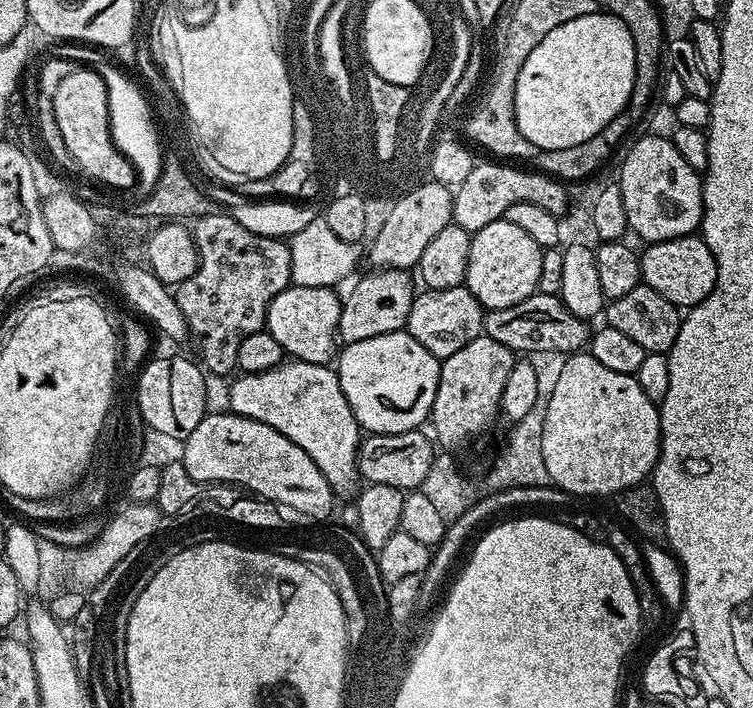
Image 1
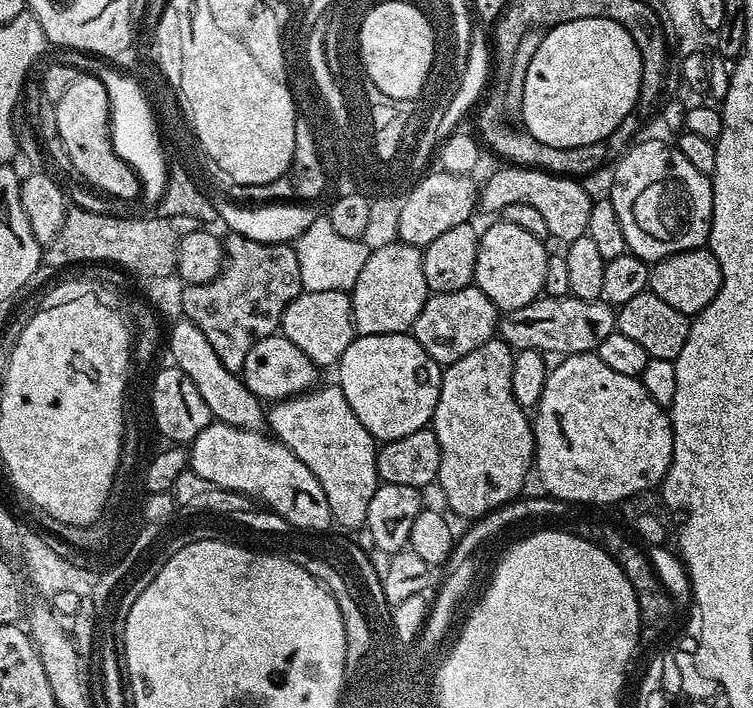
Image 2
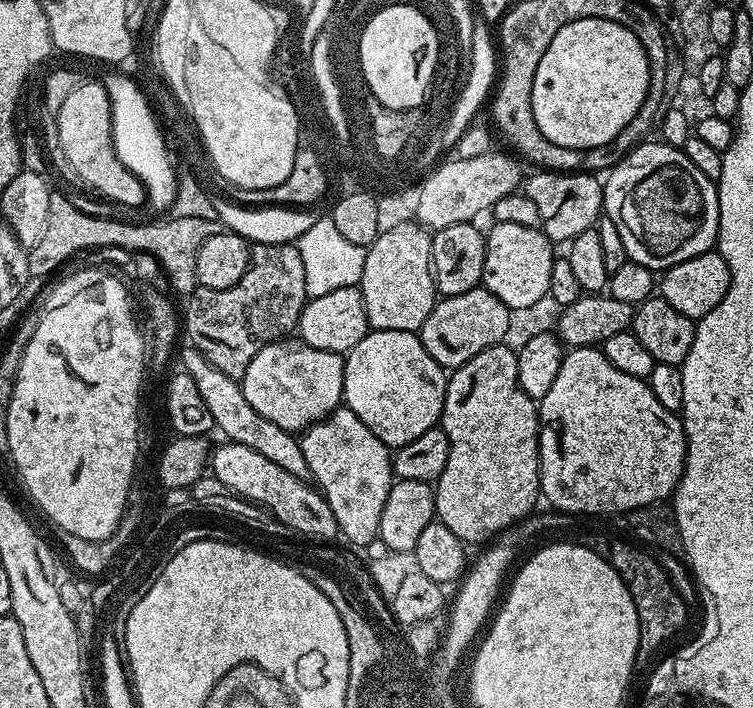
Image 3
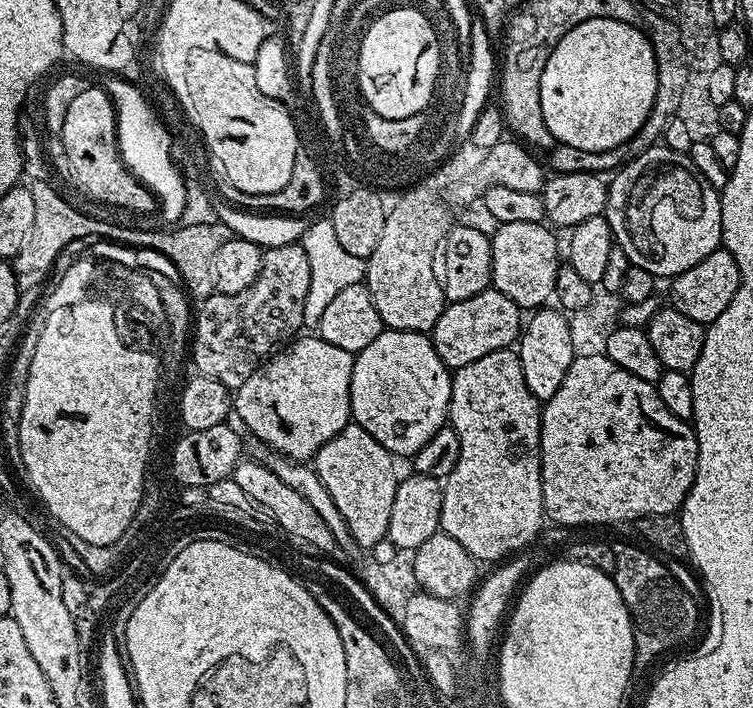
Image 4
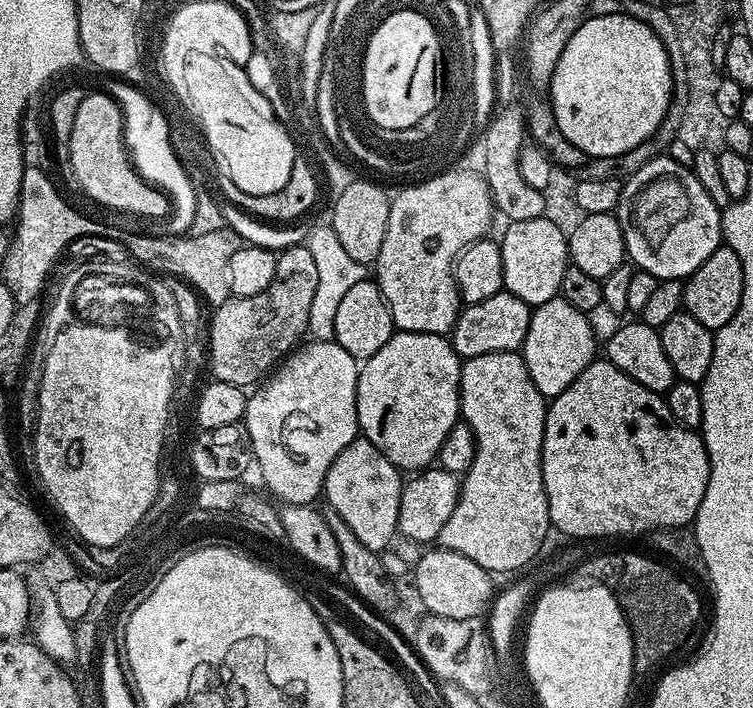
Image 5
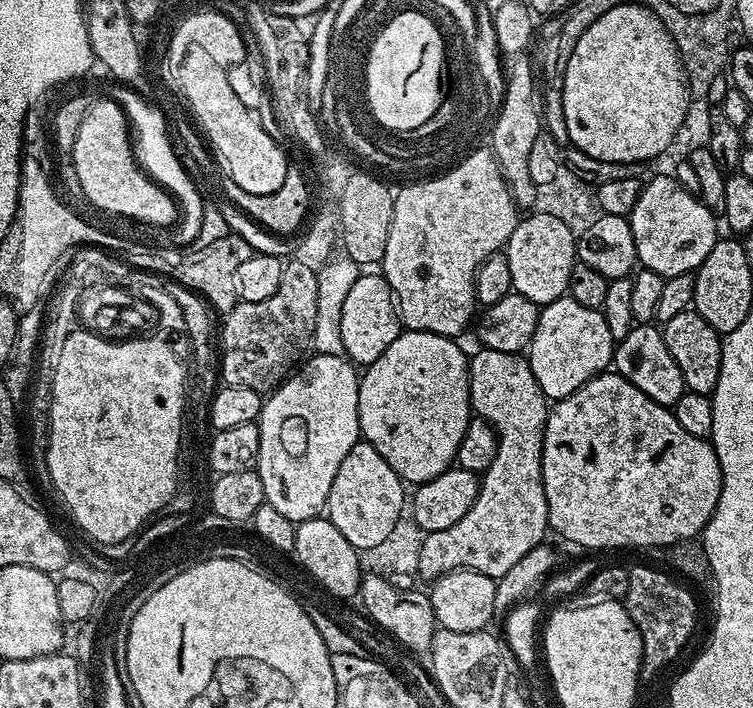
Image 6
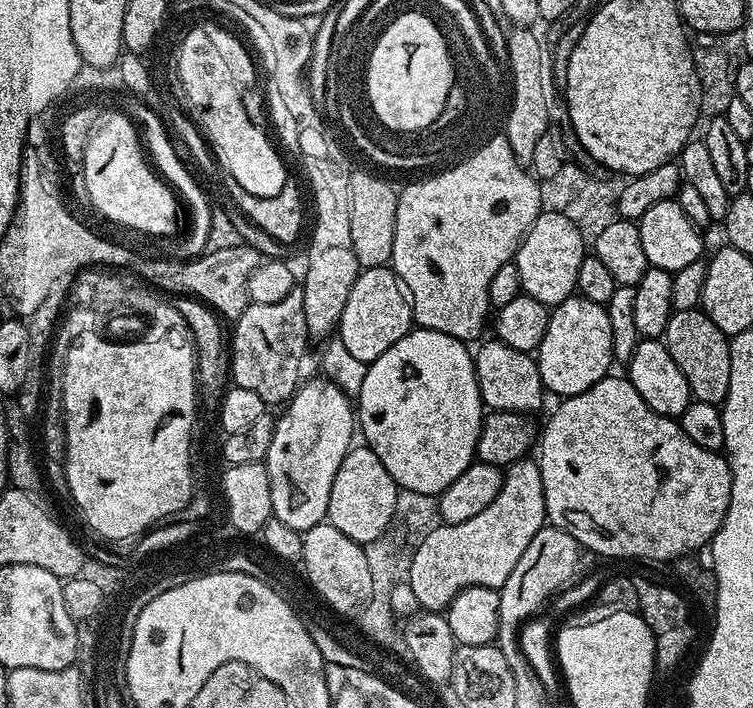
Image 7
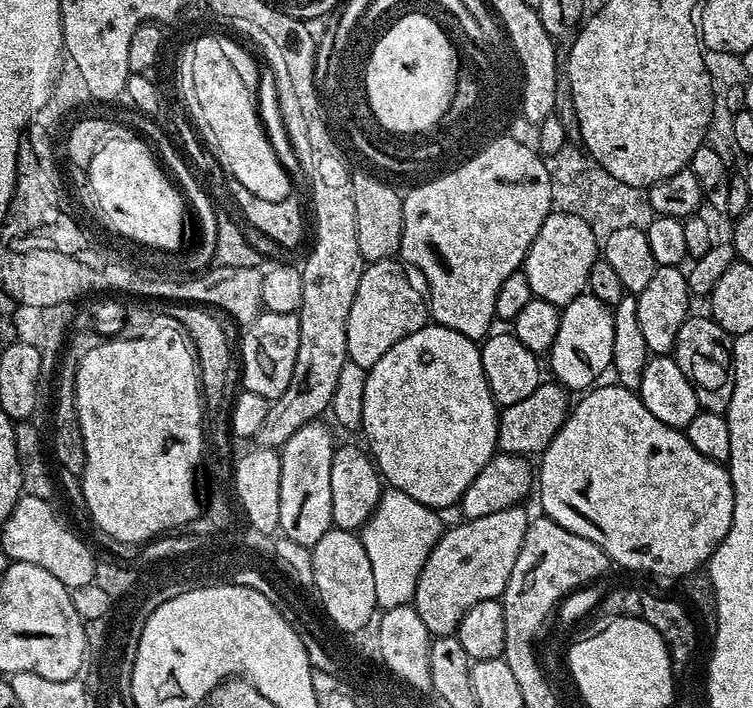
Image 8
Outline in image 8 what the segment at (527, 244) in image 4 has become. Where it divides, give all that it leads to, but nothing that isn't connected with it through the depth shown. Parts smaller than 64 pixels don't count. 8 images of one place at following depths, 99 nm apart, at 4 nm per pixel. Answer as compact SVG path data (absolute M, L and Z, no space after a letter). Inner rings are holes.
M553 210L542 222L542 230L534 238L522 271L530 282L530 290L537 300L545 300L557 306L569 304L588 287L590 266L598 258L598 237L595 230L578 214Z

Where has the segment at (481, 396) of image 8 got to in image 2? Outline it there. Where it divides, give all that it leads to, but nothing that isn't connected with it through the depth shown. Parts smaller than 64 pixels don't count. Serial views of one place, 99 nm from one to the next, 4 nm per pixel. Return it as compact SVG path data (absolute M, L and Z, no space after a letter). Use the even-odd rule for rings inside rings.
M403 332L357 335L346 346L338 371L338 383L350 410L377 441L406 438L406 434L429 427L440 393L442 368L422 350L415 336Z

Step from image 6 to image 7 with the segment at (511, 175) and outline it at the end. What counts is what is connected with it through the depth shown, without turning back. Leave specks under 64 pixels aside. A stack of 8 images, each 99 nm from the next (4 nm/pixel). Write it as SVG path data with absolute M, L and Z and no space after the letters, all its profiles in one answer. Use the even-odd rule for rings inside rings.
M516 26L507 33L508 58L507 67L512 67L511 108L508 119L502 129L503 135L510 142L510 150L518 157L521 164L531 165L534 145L538 138L546 134L546 130L553 123L552 103L558 100L558 87L553 80L553 57L544 49L544 44L532 33L528 26Z

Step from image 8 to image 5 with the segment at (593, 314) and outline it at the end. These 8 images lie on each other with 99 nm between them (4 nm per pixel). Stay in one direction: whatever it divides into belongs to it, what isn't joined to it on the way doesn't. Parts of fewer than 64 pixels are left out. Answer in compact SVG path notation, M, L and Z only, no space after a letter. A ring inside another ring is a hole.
M563 298L547 300L532 308L530 326L526 330L522 355L534 378L534 386L545 398L554 398L586 370L597 359L596 336L592 333L592 324L585 313L579 312Z

